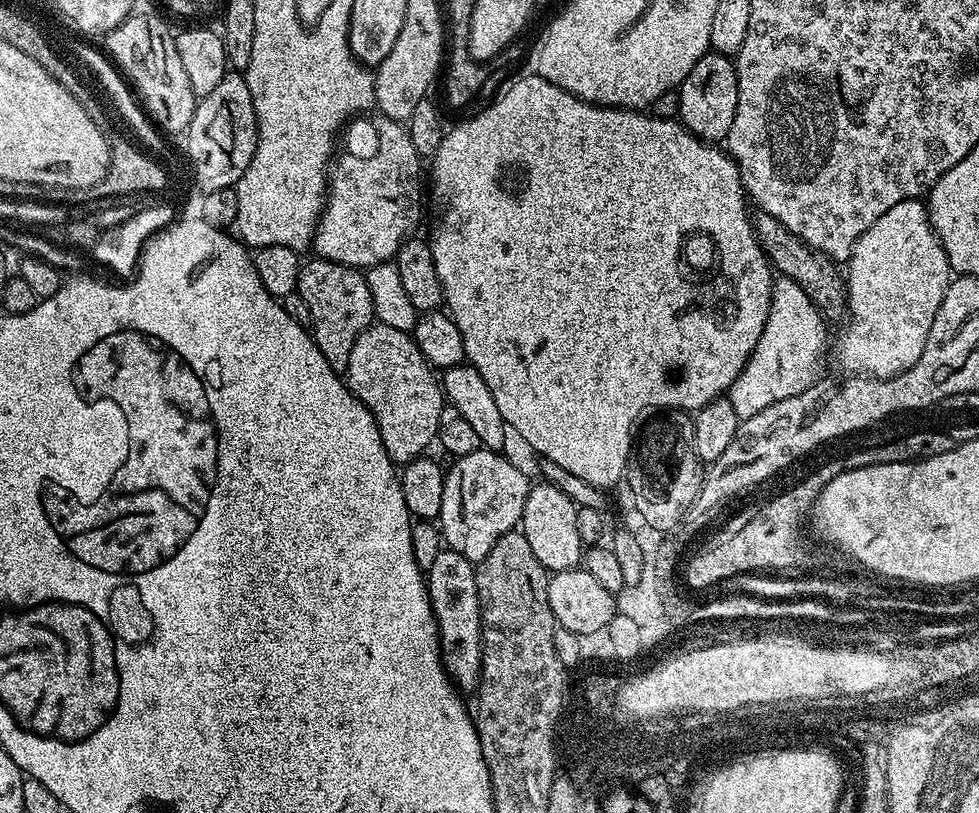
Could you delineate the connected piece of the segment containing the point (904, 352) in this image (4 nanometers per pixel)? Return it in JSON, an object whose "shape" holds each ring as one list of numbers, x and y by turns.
{"shape":[[913,198,898,202,898,206,890,206,890,210,886,210,886,214,882,214,882,218,878,218,878,222,874,222,874,226,870,226,870,230,866,230,866,234,862,234,862,238,858,238,858,242,854,242,852,256,846,261,846,268,848,268,848,272,846,270,847,316,843,321,844,329,841,330,840,337,837,340,835,337,834,340,837,364,835,367,845,373,860,373,875,378,887,378,896,376,899,372,905,372,907,368,918,362,918,358,922,358,922,350,926,350,926,338,930,334,930,326,934,326,934,314,938,314,938,306,942,306,942,298,950,283,950,269,946,250,942,246,938,234,932,229,925,201,920,198]]}

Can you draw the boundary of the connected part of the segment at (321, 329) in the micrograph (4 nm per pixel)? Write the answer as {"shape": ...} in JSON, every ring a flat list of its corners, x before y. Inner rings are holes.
{"shape":[[305,259,301,263,296,291,310,309,310,331,318,350,322,350,326,362,332,364,335,372,344,374,347,373,350,350,354,350,358,334,366,331,374,320,368,278,361,269,333,260,311,259]]}

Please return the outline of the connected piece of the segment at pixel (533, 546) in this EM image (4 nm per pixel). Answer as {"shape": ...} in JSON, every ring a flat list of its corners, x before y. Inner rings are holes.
{"shape":[[547,482,533,483,528,490,526,506,522,506,522,518,518,528,523,532,526,542,530,542,530,550,534,550,534,558,542,562,549,573,561,572,577,567,582,560,582,545,578,538,578,505,558,486]]}

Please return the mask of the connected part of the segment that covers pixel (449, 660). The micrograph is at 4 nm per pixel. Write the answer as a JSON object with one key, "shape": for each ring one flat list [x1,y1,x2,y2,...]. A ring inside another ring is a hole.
{"shape":[[442,551,438,554,438,559,434,561,434,566,430,566,426,574,426,583,436,625,440,631,440,647,446,667,461,693,475,693,480,687,484,656,476,564,462,558,462,554,457,552]]}

